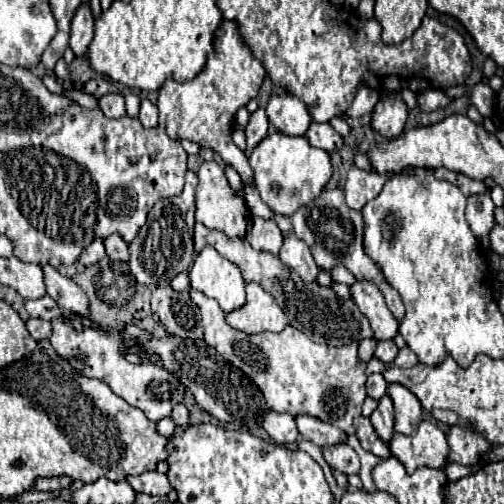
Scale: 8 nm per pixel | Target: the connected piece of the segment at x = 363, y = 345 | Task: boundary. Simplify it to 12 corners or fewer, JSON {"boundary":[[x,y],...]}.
{"boundary":[[363,339],[359,343],[359,355],[363,361],[373,357],[375,339]]}

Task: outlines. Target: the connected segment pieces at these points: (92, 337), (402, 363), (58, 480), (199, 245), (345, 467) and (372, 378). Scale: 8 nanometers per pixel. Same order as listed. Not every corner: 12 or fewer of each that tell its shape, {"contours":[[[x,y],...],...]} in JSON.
{"contours":[[[59,317],[49,341],[85,377],[105,381],[147,419],[183,403],[155,363],[129,363],[117,335],[77,333]],[[409,347],[399,349],[391,365],[413,367],[417,357]],[[71,477],[37,479],[37,491],[69,489]],[[197,223],[195,227],[195,253],[211,243],[209,231]],[[347,443],[323,447],[335,471],[359,473],[359,457]],[[381,373],[367,377],[367,395],[379,401],[387,393]]]}

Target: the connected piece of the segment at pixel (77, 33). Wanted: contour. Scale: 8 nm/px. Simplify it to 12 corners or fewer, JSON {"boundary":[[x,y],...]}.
{"boundary":[[81,5],[71,21],[69,47],[83,57],[93,39],[93,15]]}

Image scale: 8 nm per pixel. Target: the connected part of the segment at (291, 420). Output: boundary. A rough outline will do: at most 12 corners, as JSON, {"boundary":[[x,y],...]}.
{"boundary":[[269,411],[263,427],[275,443],[293,443],[295,417]]}

